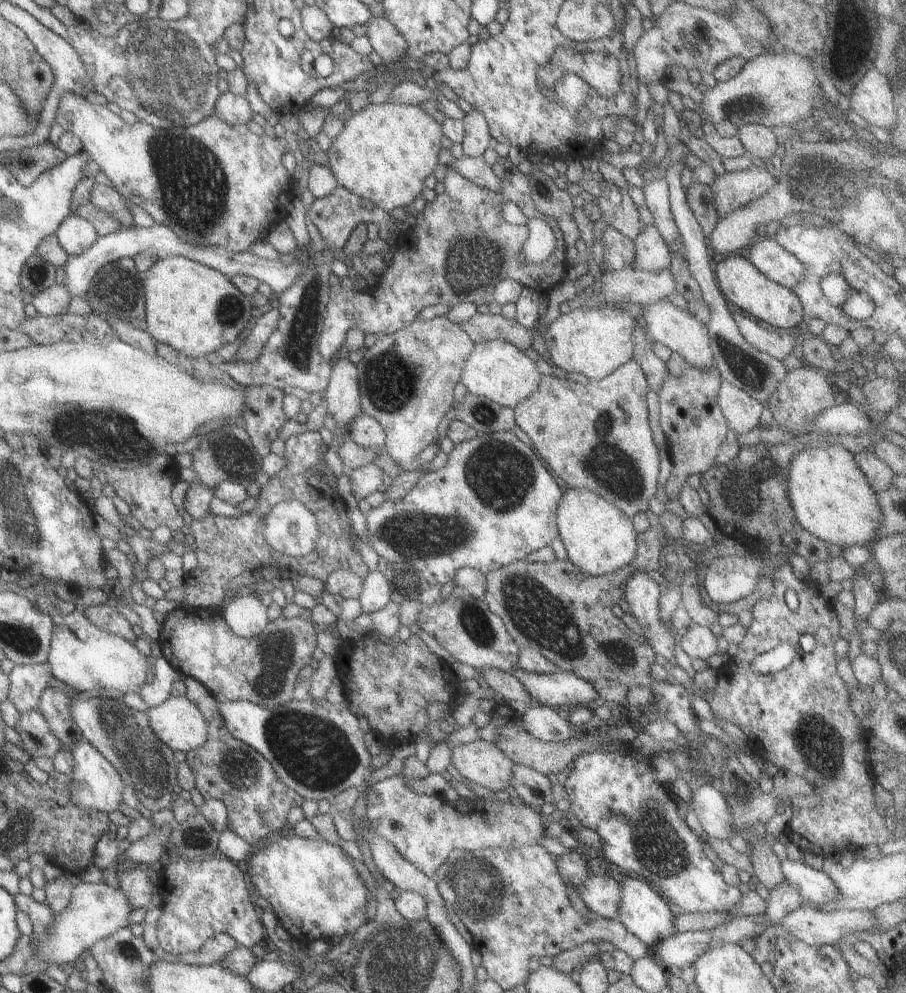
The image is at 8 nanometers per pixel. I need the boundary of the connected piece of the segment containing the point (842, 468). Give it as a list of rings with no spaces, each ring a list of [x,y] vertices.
[[[827,444],[816,447],[804,446],[793,455],[787,472],[786,493],[795,520],[809,533],[838,547],[869,545],[877,536],[878,524],[882,520],[874,490],[867,482],[862,470],[855,464],[853,455],[839,445]]]

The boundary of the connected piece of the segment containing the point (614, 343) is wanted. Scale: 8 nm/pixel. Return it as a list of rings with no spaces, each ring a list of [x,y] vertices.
[[[576,303],[571,312],[560,313],[541,334],[546,351],[555,366],[568,372],[583,374],[588,379],[602,379],[611,374],[618,366],[632,358],[631,335],[636,320],[615,307],[594,307],[587,309]]]

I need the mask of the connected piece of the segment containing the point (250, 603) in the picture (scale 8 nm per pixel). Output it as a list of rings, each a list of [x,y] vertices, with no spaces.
[[[249,592],[236,596],[220,613],[233,634],[246,639],[257,636],[270,621],[258,595]]]

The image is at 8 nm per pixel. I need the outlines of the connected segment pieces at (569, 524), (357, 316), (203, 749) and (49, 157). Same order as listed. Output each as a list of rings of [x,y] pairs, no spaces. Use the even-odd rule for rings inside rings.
[[[566,489],[556,508],[556,531],[567,553],[567,560],[588,575],[606,575],[629,565],[636,551],[636,532],[630,518],[616,506],[594,492],[585,489]]]
[[[447,168],[442,182],[443,192],[435,195],[431,204],[425,204],[410,230],[399,232],[391,264],[378,276],[378,282],[361,291],[350,291],[340,285],[329,286],[321,334],[317,337],[317,350],[324,361],[332,361],[342,352],[345,332],[352,327],[377,336],[394,333],[431,304],[449,307],[460,302],[476,307],[488,305],[492,302],[495,283],[503,279],[520,282],[542,295],[563,281],[569,266],[563,255],[562,232],[553,219],[545,220],[554,234],[555,246],[551,254],[543,262],[519,262],[528,226],[525,222],[516,225],[504,221],[500,204],[507,196],[527,196],[530,188],[527,176],[519,171],[507,171],[500,181],[502,188],[494,193]]]
[[[182,676],[186,691],[184,697],[192,702],[202,714],[206,722],[206,739],[193,750],[185,754],[185,762],[194,774],[194,788],[205,799],[219,799],[226,808],[227,820],[226,828],[240,836],[249,844],[257,844],[259,840],[266,841],[273,838],[274,835],[281,834],[286,824],[285,816],[291,807],[300,806],[303,802],[302,796],[299,796],[294,790],[288,789],[276,776],[271,765],[263,756],[250,746],[247,746],[239,739],[233,738],[226,726],[223,724],[223,717],[216,707],[215,698],[210,692],[197,680],[191,677]]]
[[[47,140],[9,152],[6,168],[24,187],[30,185],[42,172],[66,159],[65,154]]]

